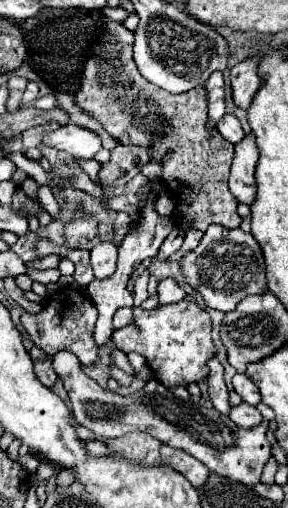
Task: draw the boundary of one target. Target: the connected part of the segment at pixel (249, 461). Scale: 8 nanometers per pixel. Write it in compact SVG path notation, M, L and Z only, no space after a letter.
M61 351L53 357L53 369L63 379L63 385L69 393L69 401L73 405L73 417L79 425L85 425L89 431L103 439L123 437L129 431L145 431L161 443L183 449L185 453L199 459L209 471L233 479L243 485L257 485L261 479L261 471L271 457L271 445L265 437L269 425L263 421L261 425L245 431L237 427L227 415L221 415L211 405L199 405L193 401L183 401L175 397L161 383L151 379L139 393L135 395L119 395L105 391L93 379L89 379L79 365L79 359L69 351Z

